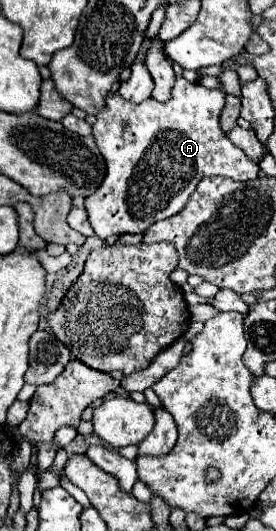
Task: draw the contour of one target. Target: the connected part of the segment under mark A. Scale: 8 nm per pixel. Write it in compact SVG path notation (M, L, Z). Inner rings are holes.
M176 77L172 99L168 103L158 103L152 97L142 103L130 103L120 93L108 97L108 107L96 115L96 123L92 127L96 145L106 159L106 177L98 191L92 197L86 197L88 219L100 239L108 239L118 233L144 233L152 223L176 215L184 209L186 201L204 177L220 175L234 181L250 181L258 177L260 167L220 131L222 109L222 91L206 89L200 83L188 83L182 77Z

